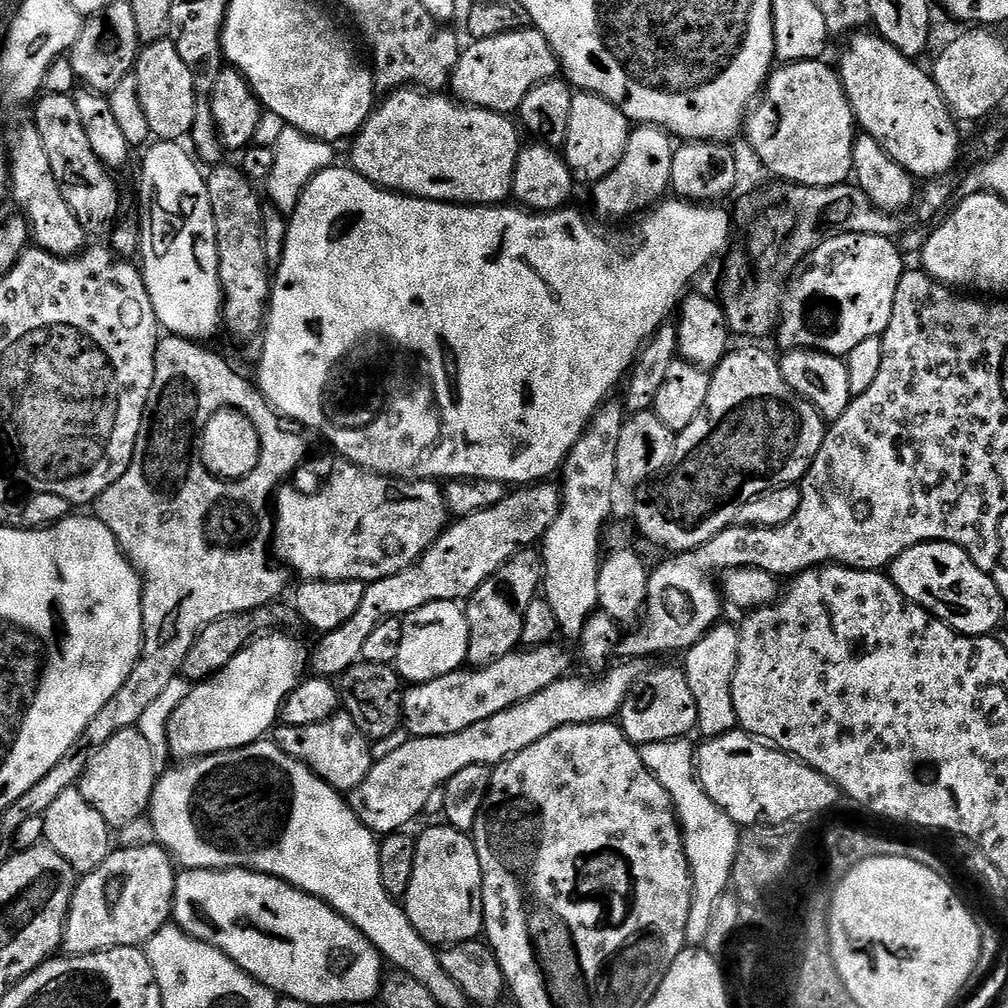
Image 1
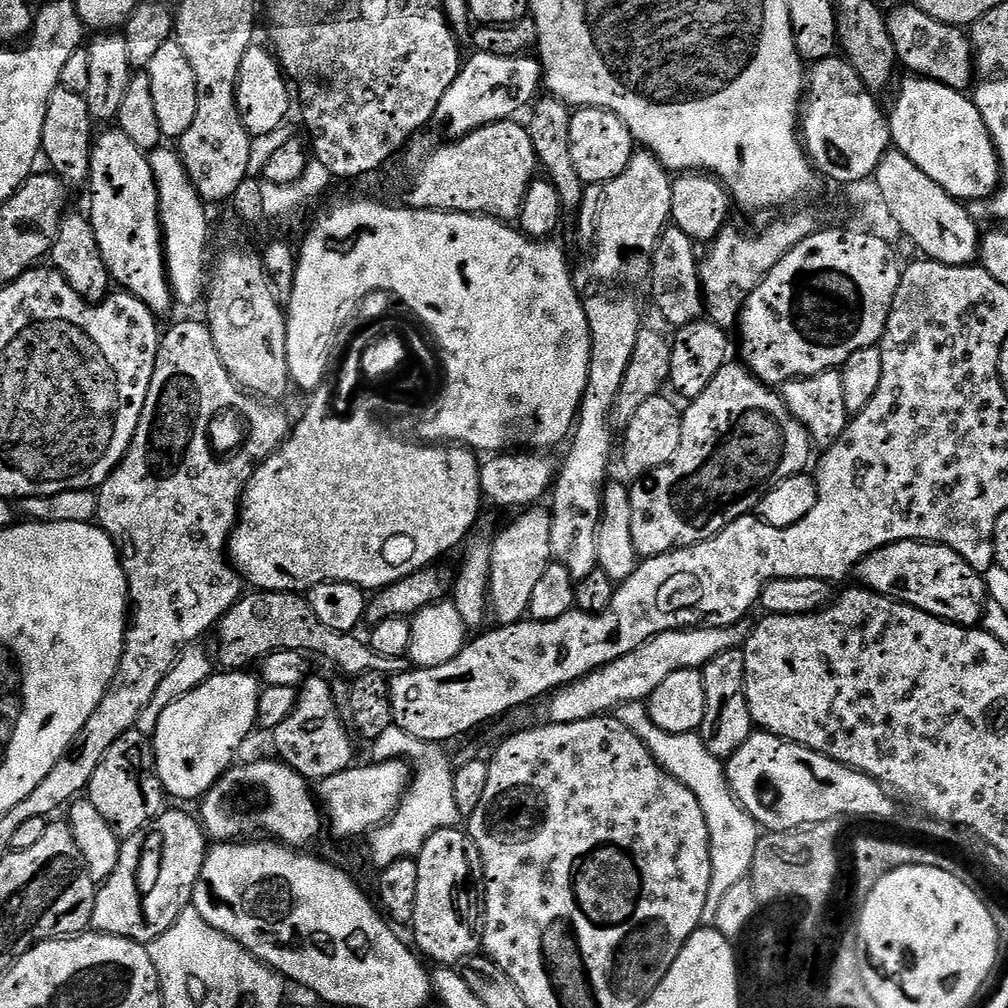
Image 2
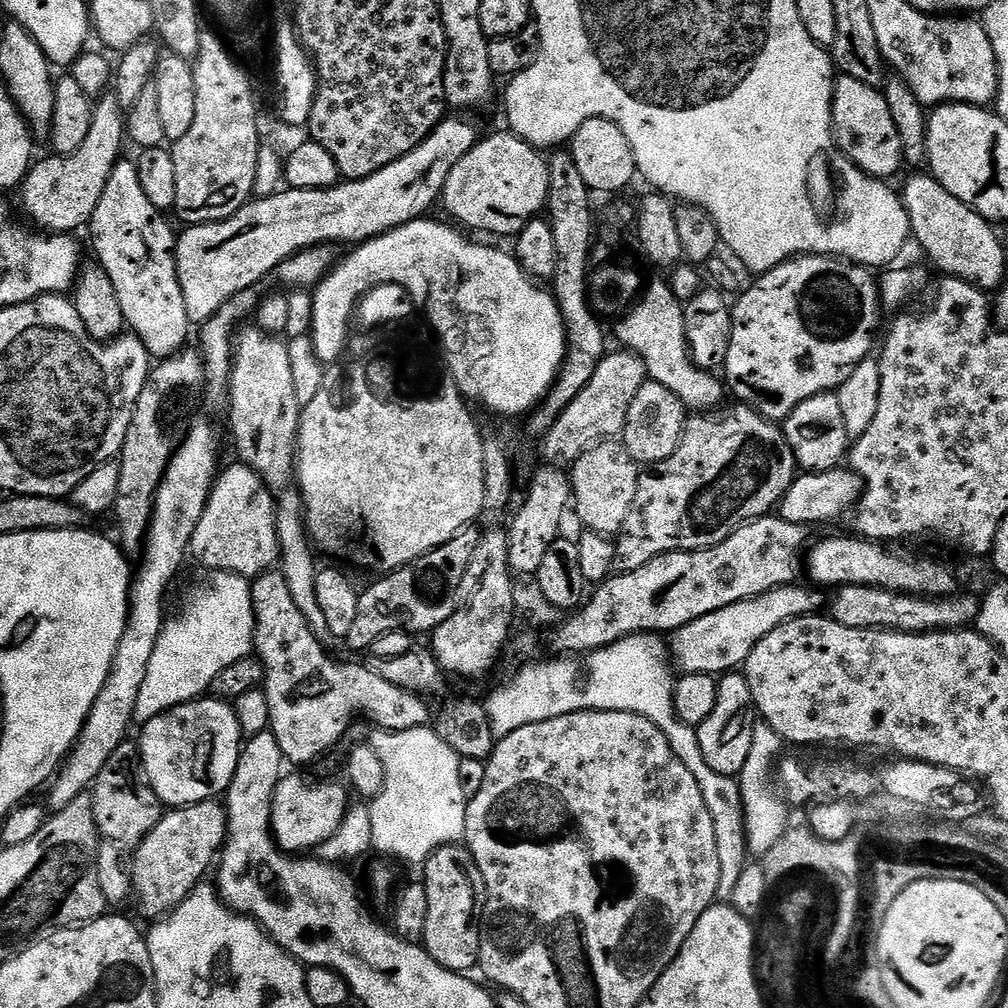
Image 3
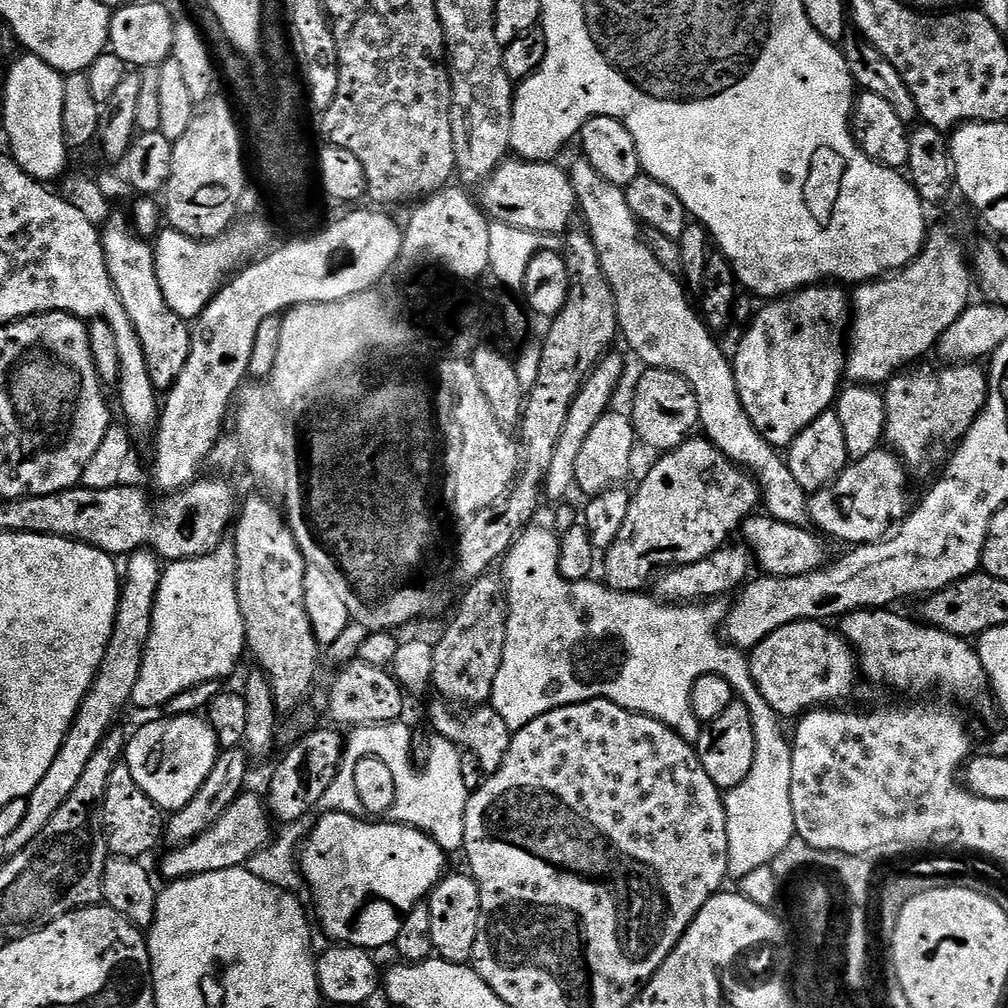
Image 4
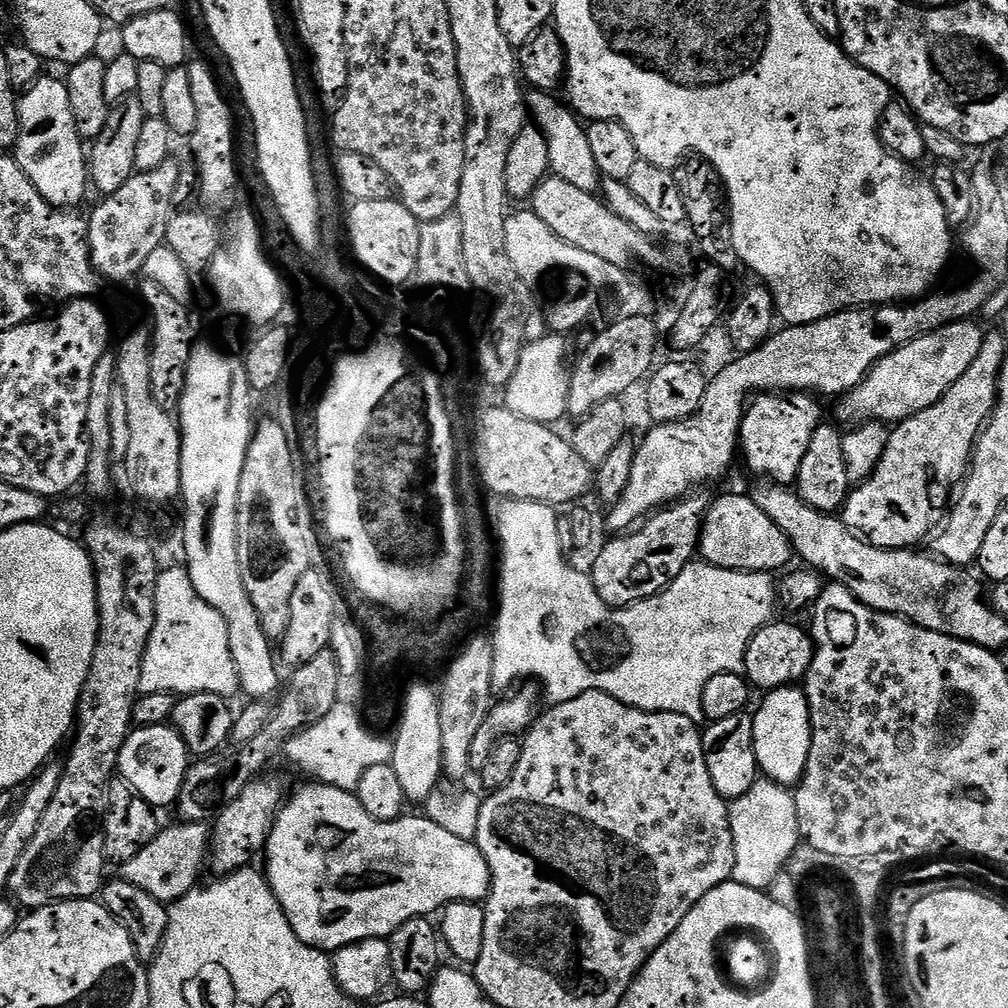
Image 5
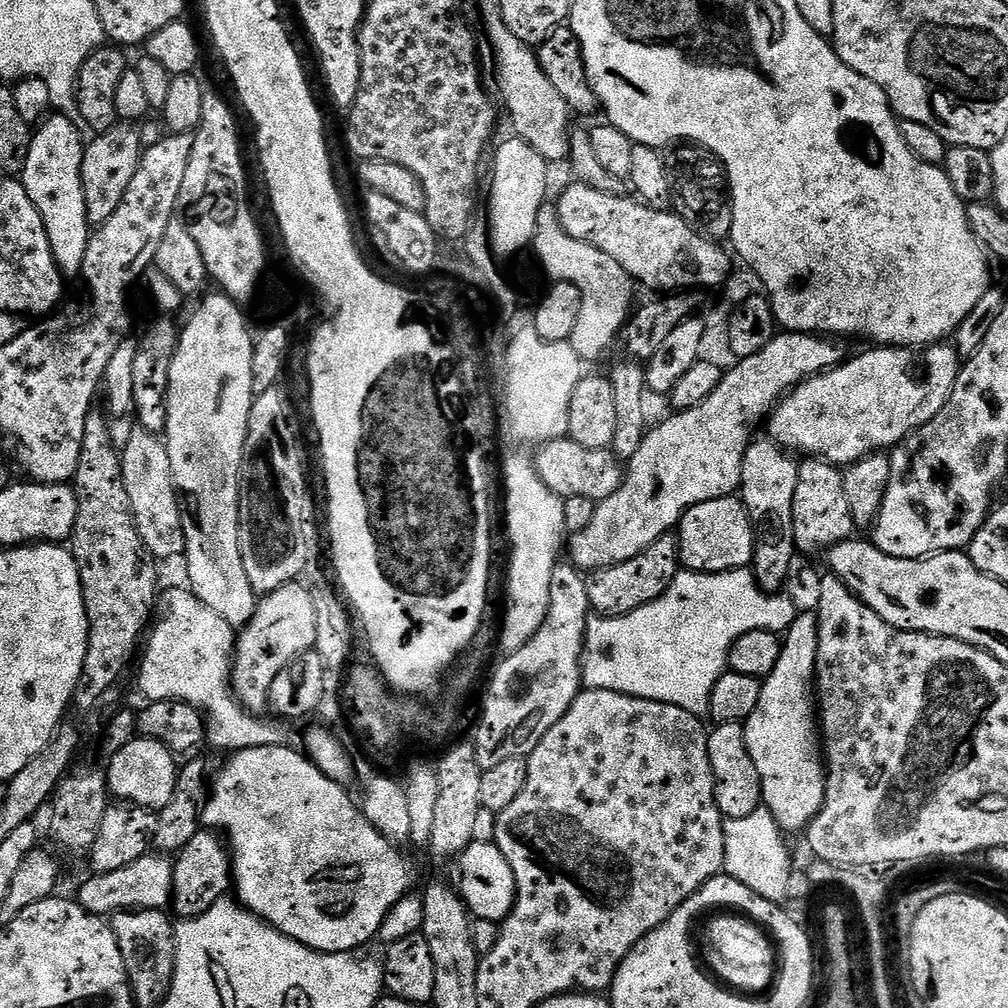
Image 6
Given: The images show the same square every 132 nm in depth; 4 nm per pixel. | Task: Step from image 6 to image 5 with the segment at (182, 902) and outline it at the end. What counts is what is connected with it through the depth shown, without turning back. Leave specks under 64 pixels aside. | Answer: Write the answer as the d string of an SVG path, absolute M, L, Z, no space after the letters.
M264 778L252 781L242 790L242 794L231 801L215 817L210 834L210 858L216 876L223 878L238 869L249 867L259 853L267 847L276 815L283 807L284 793L281 786Z

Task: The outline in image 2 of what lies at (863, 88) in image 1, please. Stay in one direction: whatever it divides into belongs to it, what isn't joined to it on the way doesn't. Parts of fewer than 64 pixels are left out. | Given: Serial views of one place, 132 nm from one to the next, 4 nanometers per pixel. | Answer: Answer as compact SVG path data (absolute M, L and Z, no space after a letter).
M908 78L900 88L896 105L886 117L895 151L906 154L906 158L910 158L926 178L934 178L946 194L969 202L987 201L996 192L1001 184L999 158L971 95L933 80Z

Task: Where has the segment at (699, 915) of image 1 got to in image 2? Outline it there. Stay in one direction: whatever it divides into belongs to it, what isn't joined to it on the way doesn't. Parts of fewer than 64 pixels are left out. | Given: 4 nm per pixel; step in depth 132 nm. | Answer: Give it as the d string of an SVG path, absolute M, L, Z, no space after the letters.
M643 703L623 704L615 709L614 718L626 726L647 746L650 754L663 768L673 776L694 798L702 808L706 820L706 830L710 840L710 862L712 877L710 878L710 894L706 898L706 906L702 909L701 925L709 925L715 918L718 906L736 882L749 879L754 862L754 850L758 846L762 829L755 818L745 808L741 808L728 785L728 774L721 757L710 754L700 741L699 735L671 736L666 730L658 730L648 716L647 707Z

